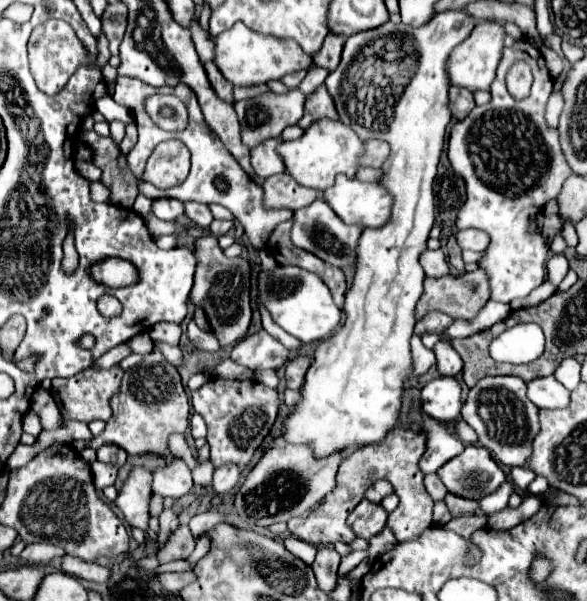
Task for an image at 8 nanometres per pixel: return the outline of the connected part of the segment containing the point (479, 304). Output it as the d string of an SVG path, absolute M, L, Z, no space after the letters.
M476 269L472 273L464 273L460 277L446 275L446 277L426 277L424 279L424 293L416 305L416 319L422 319L428 311L442 311L454 319L472 319L476 313L486 305L490 299L490 281L484 269Z

